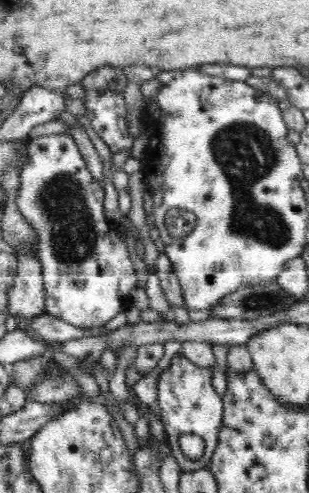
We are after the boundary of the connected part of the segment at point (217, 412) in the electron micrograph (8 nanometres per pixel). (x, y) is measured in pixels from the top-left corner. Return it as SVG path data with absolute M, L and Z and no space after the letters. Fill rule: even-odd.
M181 351L171 359L168 370L162 372L157 382L157 399L160 421L164 425L170 450L180 467L181 473L188 473L208 467L219 438L223 418L223 398L212 387L212 367L201 367L184 357ZM182 434L199 434L205 442L205 449L199 460L188 459L180 449L178 438Z

